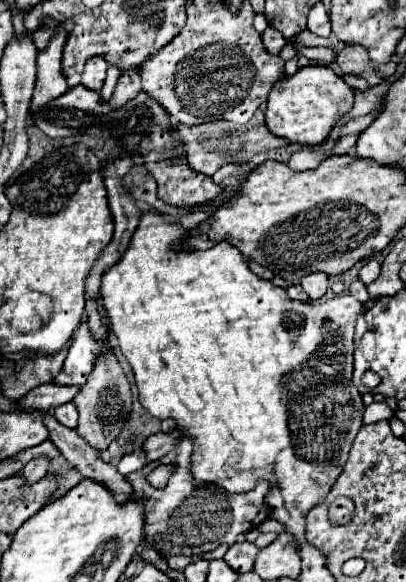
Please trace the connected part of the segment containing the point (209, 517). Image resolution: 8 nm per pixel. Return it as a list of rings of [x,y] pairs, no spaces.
[[[183,438],[181,442],[179,442],[179,446],[175,446],[175,450],[173,452],[169,452],[167,456],[163,456],[159,462],[151,462],[151,464],[147,464],[147,466],[143,466],[141,470],[137,470],[137,472],[131,472],[129,476],[127,476],[127,480],[133,480],[133,488],[135,488],[135,492],[139,494],[139,496],[143,496],[145,498],[145,540],[147,542],[151,542],[153,546],[155,546],[155,550],[167,560],[169,556],[189,556],[189,558],[193,558],[193,556],[201,556],[201,554],[207,554],[207,550],[211,550],[211,548],[205,548],[205,546],[209,546],[209,544],[213,544],[213,546],[217,546],[217,544],[235,544],[235,538],[239,536],[239,534],[245,534],[245,532],[249,532],[249,530],[253,530],[253,528],[257,528],[261,522],[265,522],[267,518],[269,518],[269,514],[271,514],[271,508],[265,504],[265,496],[267,496],[267,492],[271,490],[271,484],[267,482],[267,480],[259,480],[257,484],[255,484],[255,488],[253,490],[249,490],[249,492],[243,492],[243,494],[231,494],[231,492],[227,492],[227,490],[223,490],[223,488],[219,488],[219,486],[213,486],[213,484],[197,484],[195,480],[193,480],[193,476],[189,474],[189,466],[183,466],[183,462],[179,462],[181,466],[177,466],[177,470],[173,472],[173,476],[169,478],[169,482],[167,482],[167,486],[165,488],[153,488],[149,482],[147,482],[147,474],[157,466],[157,464],[169,464],[169,462],[173,462],[173,456],[177,458],[185,458],[185,456],[191,456],[191,452],[193,452],[193,440],[191,438]]]

